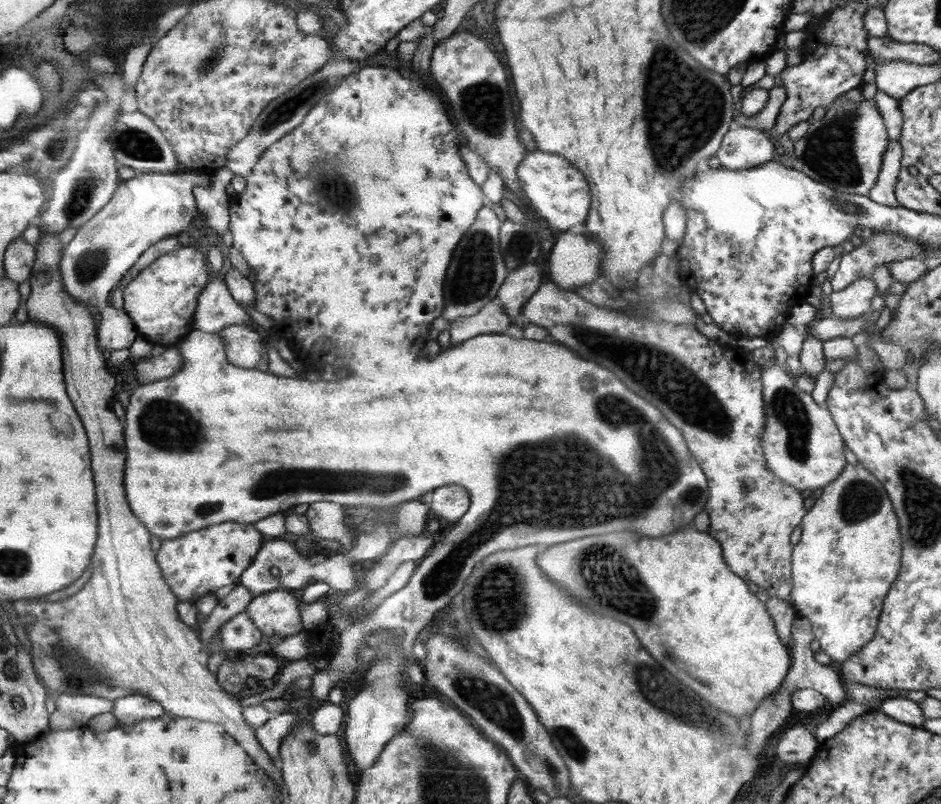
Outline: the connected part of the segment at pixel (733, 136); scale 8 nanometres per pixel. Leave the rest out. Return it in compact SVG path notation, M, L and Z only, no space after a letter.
M732 122L717 155L724 168L751 169L775 159L775 143L764 132Z

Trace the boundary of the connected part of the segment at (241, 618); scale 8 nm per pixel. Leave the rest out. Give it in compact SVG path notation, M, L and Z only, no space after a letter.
M245 612L236 614L219 630L224 653L230 650L236 650L236 652L251 650L256 644L264 645L266 640L260 629L250 622L250 616Z

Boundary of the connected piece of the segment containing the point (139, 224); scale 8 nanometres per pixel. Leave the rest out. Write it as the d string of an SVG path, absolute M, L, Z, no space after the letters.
M135 171L134 178L119 181L112 198L92 219L79 226L75 237L64 245L61 252L59 269L64 290L84 306L99 307L110 304L110 296L140 255L164 236L186 232L191 228L197 214L193 188L196 179L193 172L161 173Z

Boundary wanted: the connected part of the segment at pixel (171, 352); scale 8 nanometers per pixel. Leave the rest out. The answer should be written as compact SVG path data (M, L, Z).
M176 346L167 348L164 354L156 357L143 357L135 360L136 376L140 384L162 380L172 376L183 367L183 357Z

